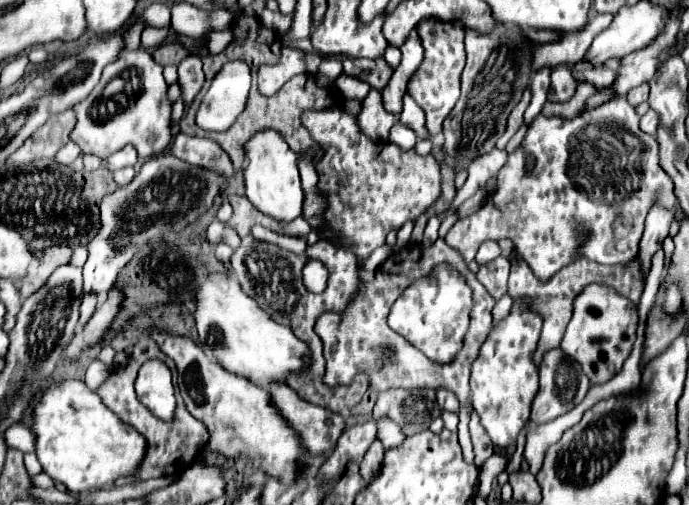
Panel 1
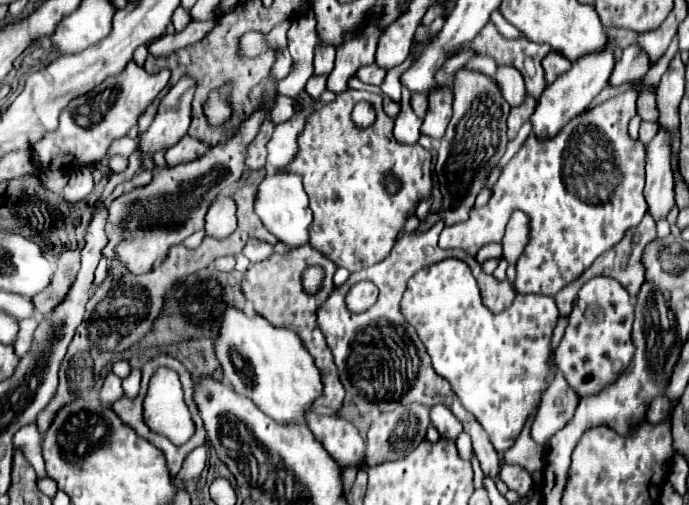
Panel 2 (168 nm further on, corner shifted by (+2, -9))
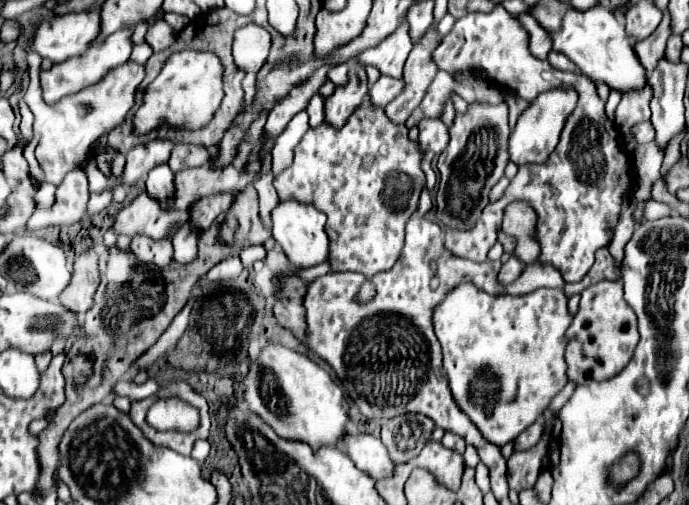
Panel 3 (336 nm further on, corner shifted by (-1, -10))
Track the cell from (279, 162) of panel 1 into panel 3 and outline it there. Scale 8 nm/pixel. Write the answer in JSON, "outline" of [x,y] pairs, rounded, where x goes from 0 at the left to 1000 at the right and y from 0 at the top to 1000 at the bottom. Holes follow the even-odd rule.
{"outline":[[[428,394],[405,398],[405,406],[393,418],[396,469],[408,485],[408,493],[414,497],[414,505],[425,529],[446,533],[446,529],[454,529],[454,525],[475,517],[472,505],[475,505],[478,473],[472,465],[472,434],[475,430],[460,410],[446,406],[446,402],[434,402]]]}

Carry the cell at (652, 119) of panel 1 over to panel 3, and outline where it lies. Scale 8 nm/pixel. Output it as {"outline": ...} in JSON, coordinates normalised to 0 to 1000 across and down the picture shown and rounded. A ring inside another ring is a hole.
{"outline":[[[933,240],[927,248],[919,251],[919,267],[925,275],[927,287],[936,287],[936,283],[945,283],[948,279],[948,248],[945,240]]]}

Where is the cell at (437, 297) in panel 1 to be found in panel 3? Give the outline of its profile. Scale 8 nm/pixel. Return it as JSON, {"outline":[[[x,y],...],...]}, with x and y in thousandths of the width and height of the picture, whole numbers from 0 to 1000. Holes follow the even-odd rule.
{"outline":[[[669,560],[663,568],[657,568],[657,576],[652,576],[646,584],[646,592],[628,608],[628,648],[631,648],[631,663],[640,679],[643,691],[643,735],[652,747],[652,766],[657,778],[657,790],[663,794],[663,802],[681,822],[681,830],[687,830],[687,838],[695,846],[695,853],[704,861],[704,869],[710,869],[713,877],[730,885],[733,877],[745,873],[756,853],[762,853],[771,838],[776,838],[785,818],[794,810],[794,802],[800,798],[800,790],[823,762],[823,743],[820,743],[820,655],[829,644],[829,628],[823,616],[823,588],[817,580],[817,572],[782,572],[774,576],[762,588],[742,588],[742,584],[730,584],[730,588],[710,588],[704,576],[692,572],[687,560]]]}

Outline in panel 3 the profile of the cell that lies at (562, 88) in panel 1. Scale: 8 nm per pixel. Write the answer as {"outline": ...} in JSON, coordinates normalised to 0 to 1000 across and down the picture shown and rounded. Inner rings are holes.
{"outline":[[[797,101],[794,121],[797,121],[800,133],[806,133],[806,137],[811,137],[811,141],[829,141],[829,145],[835,141],[832,125],[826,125],[826,117],[820,117],[820,109],[814,109],[814,105],[808,105],[808,101]]]}

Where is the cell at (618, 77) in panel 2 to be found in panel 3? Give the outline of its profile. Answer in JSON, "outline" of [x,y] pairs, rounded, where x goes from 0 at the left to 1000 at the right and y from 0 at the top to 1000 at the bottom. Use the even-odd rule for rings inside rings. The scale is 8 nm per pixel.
{"outline":[[[971,30],[962,34],[956,53],[948,61],[948,69],[942,69],[939,77],[919,89],[919,101],[939,145],[945,145],[948,133],[954,133],[954,125],[962,117],[968,77],[971,77]]]}

